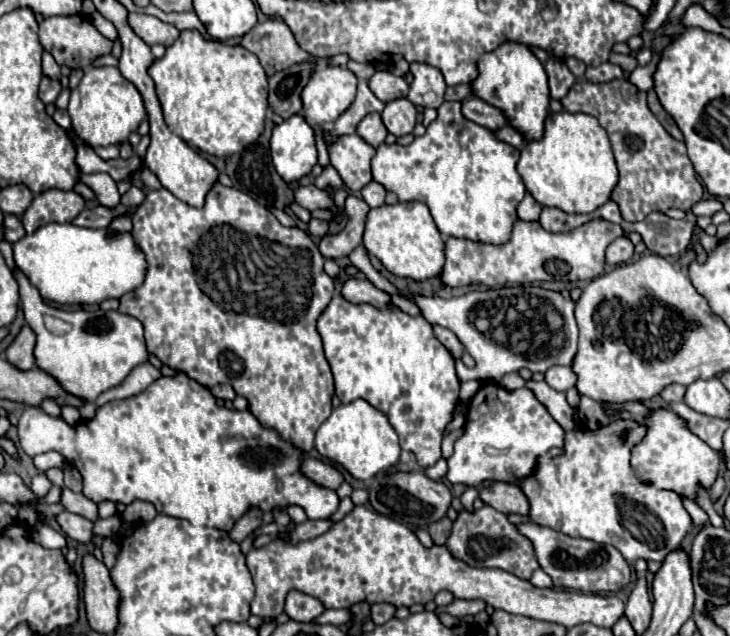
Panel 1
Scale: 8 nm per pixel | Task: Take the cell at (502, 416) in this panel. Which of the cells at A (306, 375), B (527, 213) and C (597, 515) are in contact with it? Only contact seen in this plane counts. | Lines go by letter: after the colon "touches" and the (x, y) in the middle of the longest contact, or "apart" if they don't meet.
A: apart
B: apart
C: touches (535, 467)

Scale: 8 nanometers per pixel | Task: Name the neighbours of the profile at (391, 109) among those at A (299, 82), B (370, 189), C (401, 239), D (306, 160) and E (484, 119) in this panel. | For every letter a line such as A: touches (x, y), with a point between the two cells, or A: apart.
A: apart
B: apart
C: apart
D: apart
E: apart

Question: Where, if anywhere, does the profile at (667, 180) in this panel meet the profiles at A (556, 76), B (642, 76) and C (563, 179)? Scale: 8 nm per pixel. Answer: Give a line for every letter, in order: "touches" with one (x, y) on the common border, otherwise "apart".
A: touches (568, 91)
B: touches (637, 87)
C: touches (609, 143)

